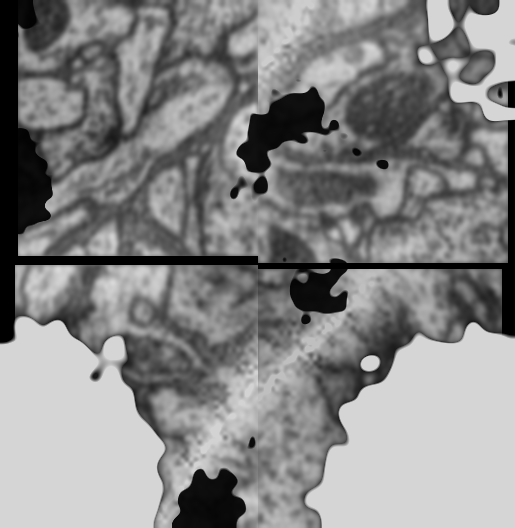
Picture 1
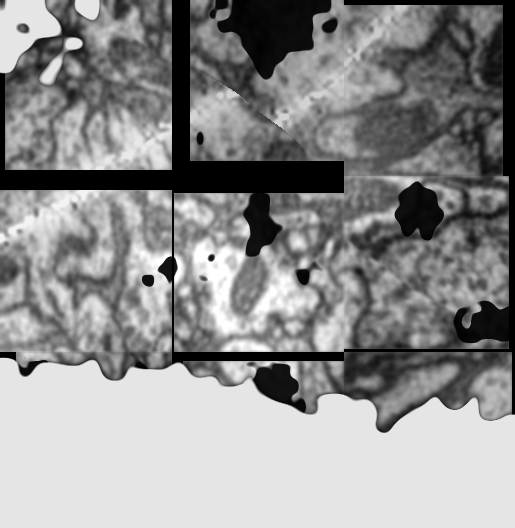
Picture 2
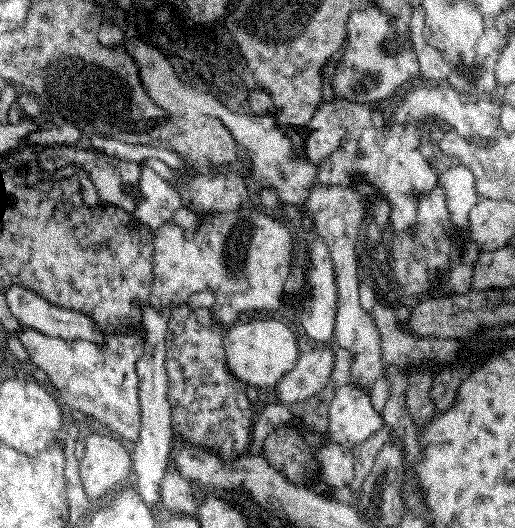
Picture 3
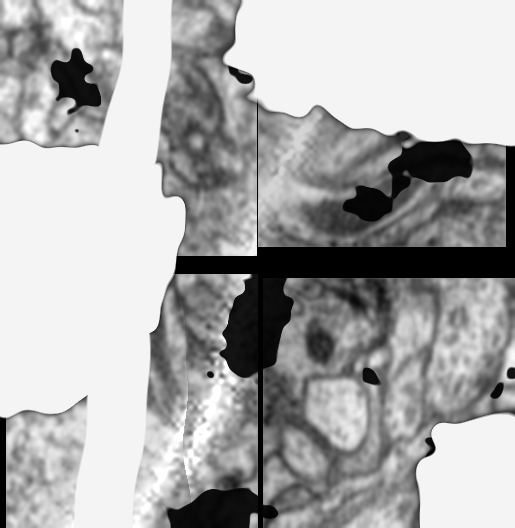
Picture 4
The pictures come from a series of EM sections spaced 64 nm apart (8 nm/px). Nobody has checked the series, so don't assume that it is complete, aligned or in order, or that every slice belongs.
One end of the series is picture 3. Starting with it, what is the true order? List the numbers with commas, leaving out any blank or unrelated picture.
3, 1, 2, 4

